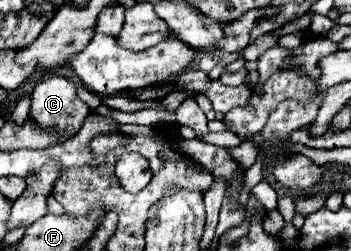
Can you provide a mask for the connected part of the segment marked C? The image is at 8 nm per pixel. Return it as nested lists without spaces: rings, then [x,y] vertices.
[[[53,74],[41,80],[31,94],[29,116],[41,126],[63,130],[61,140],[77,134],[87,114],[89,106],[79,100],[77,84],[63,74]]]

